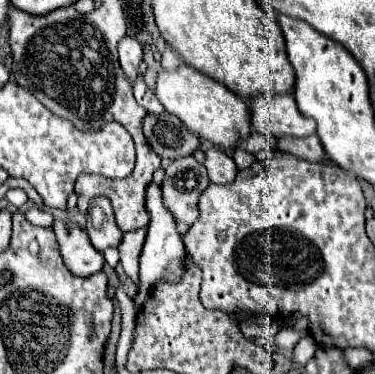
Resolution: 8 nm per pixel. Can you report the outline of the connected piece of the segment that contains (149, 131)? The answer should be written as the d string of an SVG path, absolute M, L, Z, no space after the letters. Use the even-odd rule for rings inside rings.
M164 111L162 115L148 113L142 125L148 145L160 157L178 159L192 155L200 147L200 139L192 131L188 131L176 115L168 111Z

